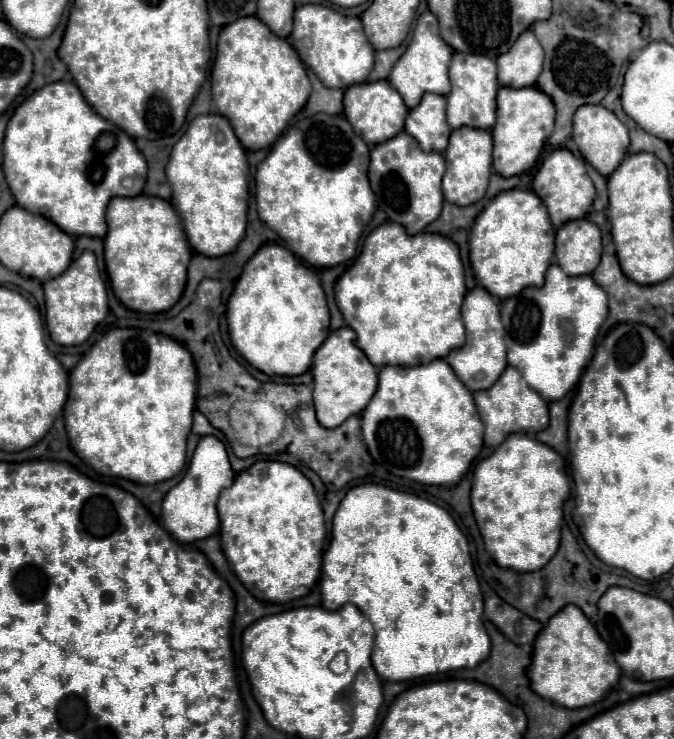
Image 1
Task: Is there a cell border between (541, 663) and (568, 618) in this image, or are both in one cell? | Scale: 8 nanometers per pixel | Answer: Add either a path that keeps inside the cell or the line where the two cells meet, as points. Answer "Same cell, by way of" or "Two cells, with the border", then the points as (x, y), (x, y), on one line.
Same cell, by way of (544, 636)

